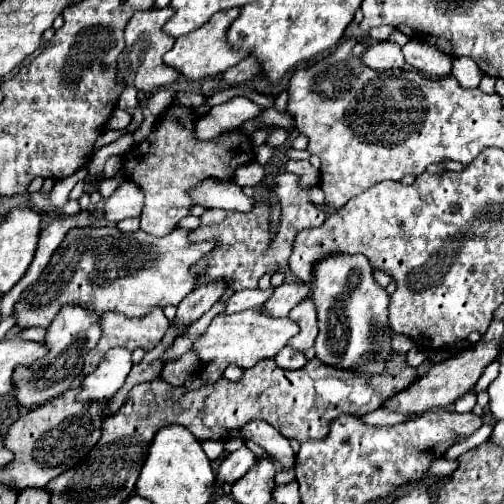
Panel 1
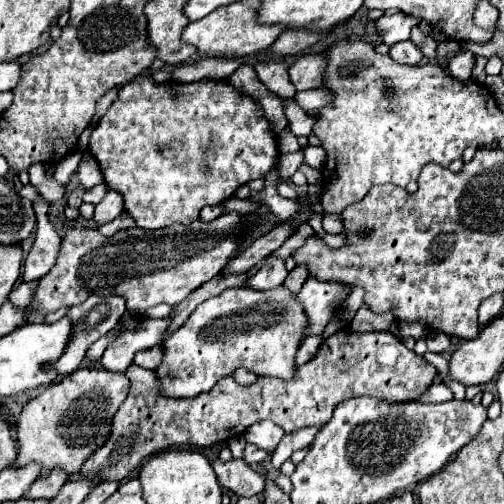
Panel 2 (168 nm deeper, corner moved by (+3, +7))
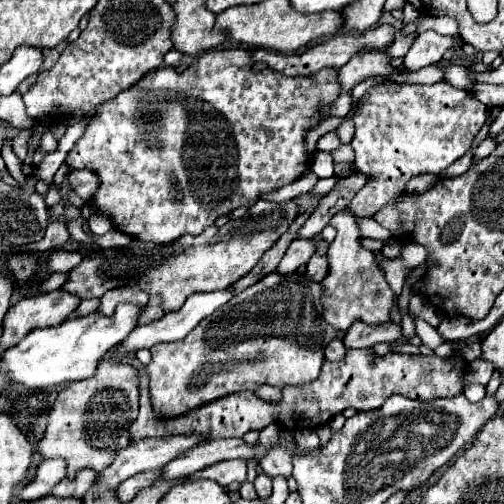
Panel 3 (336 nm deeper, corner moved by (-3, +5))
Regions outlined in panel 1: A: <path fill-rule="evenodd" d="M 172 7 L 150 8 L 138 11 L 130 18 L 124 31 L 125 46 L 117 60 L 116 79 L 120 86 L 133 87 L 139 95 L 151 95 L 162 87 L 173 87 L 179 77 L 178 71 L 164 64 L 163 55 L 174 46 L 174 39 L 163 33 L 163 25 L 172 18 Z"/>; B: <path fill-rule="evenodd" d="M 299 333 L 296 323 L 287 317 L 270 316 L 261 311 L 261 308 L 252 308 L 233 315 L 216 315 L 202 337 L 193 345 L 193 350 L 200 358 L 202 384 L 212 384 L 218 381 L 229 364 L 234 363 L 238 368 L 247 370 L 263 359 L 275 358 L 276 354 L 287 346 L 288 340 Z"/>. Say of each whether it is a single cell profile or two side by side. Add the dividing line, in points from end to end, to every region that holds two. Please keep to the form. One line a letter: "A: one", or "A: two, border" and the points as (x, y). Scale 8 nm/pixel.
A: one
B: one

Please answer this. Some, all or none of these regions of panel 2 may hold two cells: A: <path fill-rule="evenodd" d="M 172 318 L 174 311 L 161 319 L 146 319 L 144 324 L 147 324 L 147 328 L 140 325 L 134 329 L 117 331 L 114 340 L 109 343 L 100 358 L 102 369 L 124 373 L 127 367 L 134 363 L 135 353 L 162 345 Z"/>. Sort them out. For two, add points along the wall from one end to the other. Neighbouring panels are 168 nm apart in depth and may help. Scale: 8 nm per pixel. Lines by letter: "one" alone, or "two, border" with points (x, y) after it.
A: one

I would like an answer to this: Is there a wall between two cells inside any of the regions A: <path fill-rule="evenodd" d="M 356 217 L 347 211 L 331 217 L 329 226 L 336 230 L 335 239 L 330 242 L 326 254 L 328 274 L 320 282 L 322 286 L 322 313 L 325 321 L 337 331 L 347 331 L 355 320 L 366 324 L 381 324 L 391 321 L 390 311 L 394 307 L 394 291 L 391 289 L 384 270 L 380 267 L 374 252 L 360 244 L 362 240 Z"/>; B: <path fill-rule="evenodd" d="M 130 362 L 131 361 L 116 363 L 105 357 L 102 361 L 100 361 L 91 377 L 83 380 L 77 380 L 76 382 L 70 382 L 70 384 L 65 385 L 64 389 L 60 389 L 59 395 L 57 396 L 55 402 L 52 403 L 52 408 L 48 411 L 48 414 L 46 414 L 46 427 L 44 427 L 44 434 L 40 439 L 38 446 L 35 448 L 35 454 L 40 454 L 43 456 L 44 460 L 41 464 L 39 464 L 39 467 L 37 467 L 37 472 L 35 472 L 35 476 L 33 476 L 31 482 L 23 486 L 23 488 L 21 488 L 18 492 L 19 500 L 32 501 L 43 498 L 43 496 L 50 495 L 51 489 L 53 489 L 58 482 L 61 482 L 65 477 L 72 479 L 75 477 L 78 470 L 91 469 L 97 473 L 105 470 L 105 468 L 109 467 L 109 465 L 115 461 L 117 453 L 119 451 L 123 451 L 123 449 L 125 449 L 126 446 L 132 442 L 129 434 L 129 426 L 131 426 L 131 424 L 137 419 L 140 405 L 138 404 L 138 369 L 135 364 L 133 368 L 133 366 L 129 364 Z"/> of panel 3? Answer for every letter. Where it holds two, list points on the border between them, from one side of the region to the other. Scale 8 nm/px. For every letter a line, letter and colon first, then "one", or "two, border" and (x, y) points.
A: one
B: two, border (44, 460), (58, 457), (65, 464), (66, 476)

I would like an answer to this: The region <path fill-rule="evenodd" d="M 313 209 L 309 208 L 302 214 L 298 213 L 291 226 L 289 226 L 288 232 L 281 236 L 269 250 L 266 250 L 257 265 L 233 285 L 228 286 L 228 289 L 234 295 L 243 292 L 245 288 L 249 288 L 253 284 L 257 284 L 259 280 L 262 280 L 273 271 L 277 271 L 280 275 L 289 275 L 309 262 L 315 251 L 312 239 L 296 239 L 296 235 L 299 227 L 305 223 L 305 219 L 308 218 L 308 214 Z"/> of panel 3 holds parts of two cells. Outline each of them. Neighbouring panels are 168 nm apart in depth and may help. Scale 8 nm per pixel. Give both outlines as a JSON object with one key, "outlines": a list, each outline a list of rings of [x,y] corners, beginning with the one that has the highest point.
{"outlines":[[[[309,208],[302,214],[298,213],[291,226],[289,226],[288,232],[285,233],[284,236],[281,236],[281,238],[279,238],[279,240],[277,240],[269,250],[266,250],[259,259],[259,262],[257,262],[257,265],[250,270],[248,274],[239,278],[239,280],[233,283],[233,285],[228,286],[228,289],[230,289],[234,295],[243,292],[245,288],[249,288],[249,286],[253,286],[253,284],[257,284],[257,282],[265,278],[267,274],[271,274],[271,272],[276,271],[276,267],[278,267],[280,259],[283,258],[284,251],[286,251],[287,247],[290,246],[290,242],[293,242],[293,239],[296,239],[299,227],[305,223],[305,219],[308,218],[308,214],[310,214],[313,209],[314,208]]],[[[293,239],[293,242],[290,242],[290,246],[284,251],[278,267],[276,267],[277,273],[280,275],[293,274],[300,266],[309,262],[314,251],[312,239]]]]}

